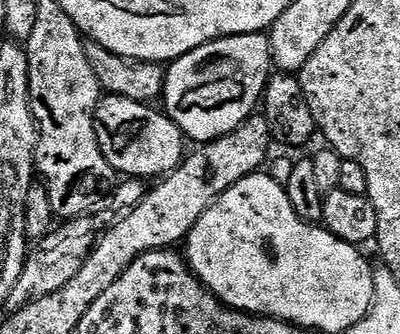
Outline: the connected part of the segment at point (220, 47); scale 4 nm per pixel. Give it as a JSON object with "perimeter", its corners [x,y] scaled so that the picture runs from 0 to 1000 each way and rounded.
{"perimeter":[[[660,96],[580,102],[570,114],[540,114],[533,126],[518,126],[465,156],[465,168],[443,174],[418,201],[418,213],[405,317],[420,350],[435,359],[435,371],[445,371],[463,416],[480,422],[483,413],[490,431],[533,425],[585,395],[618,353],[643,338],[660,287],[660,266],[670,260],[670,237],[685,219],[680,117]]]}

